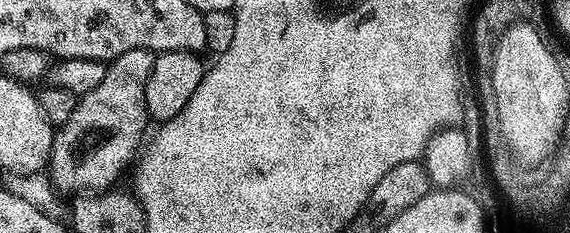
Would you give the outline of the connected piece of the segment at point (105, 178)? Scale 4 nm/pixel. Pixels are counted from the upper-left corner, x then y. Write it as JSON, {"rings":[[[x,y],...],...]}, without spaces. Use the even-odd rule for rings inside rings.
{"rings":[[[130,49],[130,53],[122,53],[117,59],[108,63],[108,72],[106,77],[102,77],[101,84],[91,93],[77,98],[74,113],[70,113],[70,121],[63,123],[52,136],[50,172],[52,171],[53,181],[62,190],[78,193],[83,189],[111,188],[115,184],[112,182],[127,169],[128,162],[132,158],[132,162],[137,158],[145,142],[144,130],[147,129],[148,123],[150,124],[144,86],[150,77],[150,69],[155,60],[156,55],[153,52],[146,49]]]}

